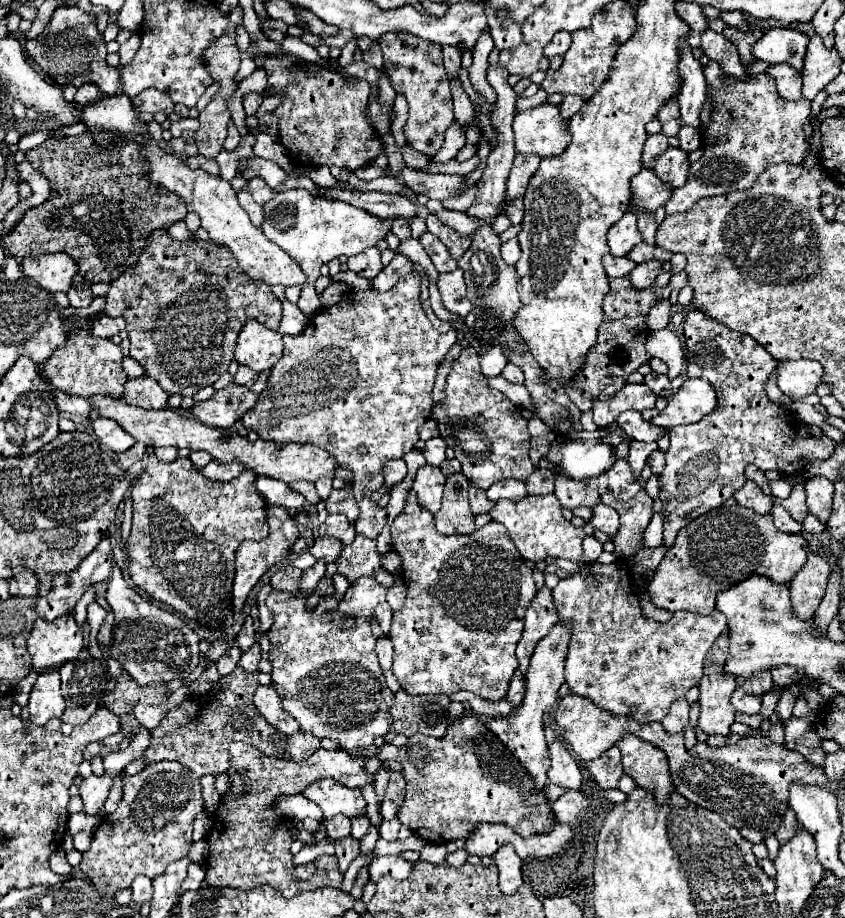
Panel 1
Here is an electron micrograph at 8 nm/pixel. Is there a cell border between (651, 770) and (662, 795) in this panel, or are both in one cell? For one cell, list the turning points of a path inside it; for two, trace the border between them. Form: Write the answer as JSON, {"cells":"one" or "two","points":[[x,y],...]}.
{"cells":"one","points":[[660,781]]}

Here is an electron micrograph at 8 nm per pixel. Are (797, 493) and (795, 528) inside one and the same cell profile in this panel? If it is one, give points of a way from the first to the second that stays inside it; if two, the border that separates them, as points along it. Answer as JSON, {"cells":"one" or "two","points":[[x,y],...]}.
{"cells":"two","points":[[773,505],[783,506],[794,517],[794,520],[797,520],[798,522],[802,523]]}

